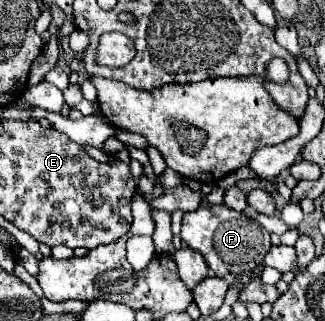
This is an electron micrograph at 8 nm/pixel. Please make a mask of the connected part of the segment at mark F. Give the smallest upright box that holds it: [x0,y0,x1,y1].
[181,201,271,277]

